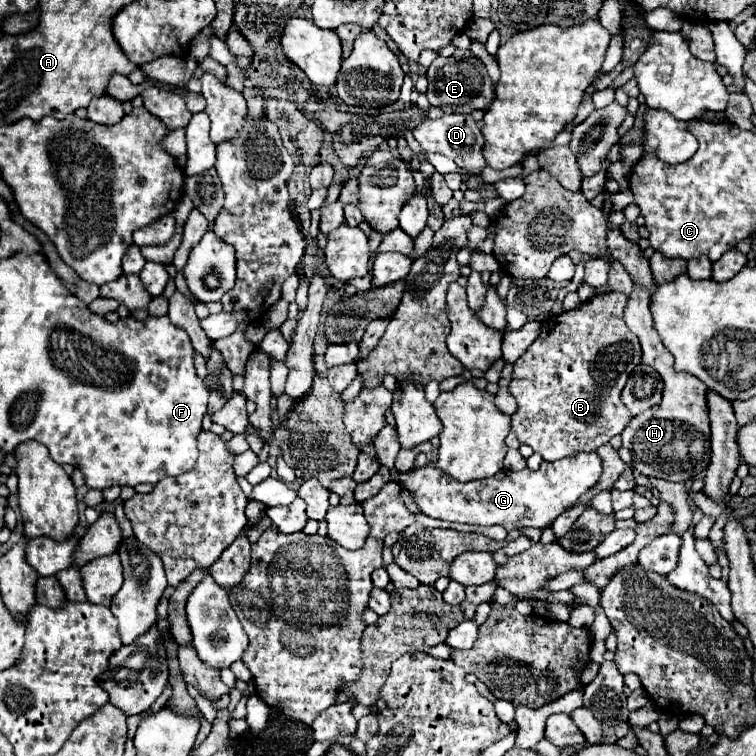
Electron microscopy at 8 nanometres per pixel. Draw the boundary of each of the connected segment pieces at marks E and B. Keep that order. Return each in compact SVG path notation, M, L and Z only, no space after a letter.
M438 57L430 69L426 69L428 79L428 101L434 107L440 107L446 113L472 113L476 109L484 109L494 99L492 81L484 63L478 57Z
M610 291L604 295L594 295L572 311L552 315L542 323L538 339L514 363L510 393L518 401L518 411L512 415L512 431L520 443L530 445L542 455L544 461L564 459L580 451L596 451L614 435L620 435L630 423L632 415L628 413L626 405L622 405L620 393L628 381L628 375L636 365L640 365L642 353L638 337L622 319L626 301L628 297L624 297L624 293Z

